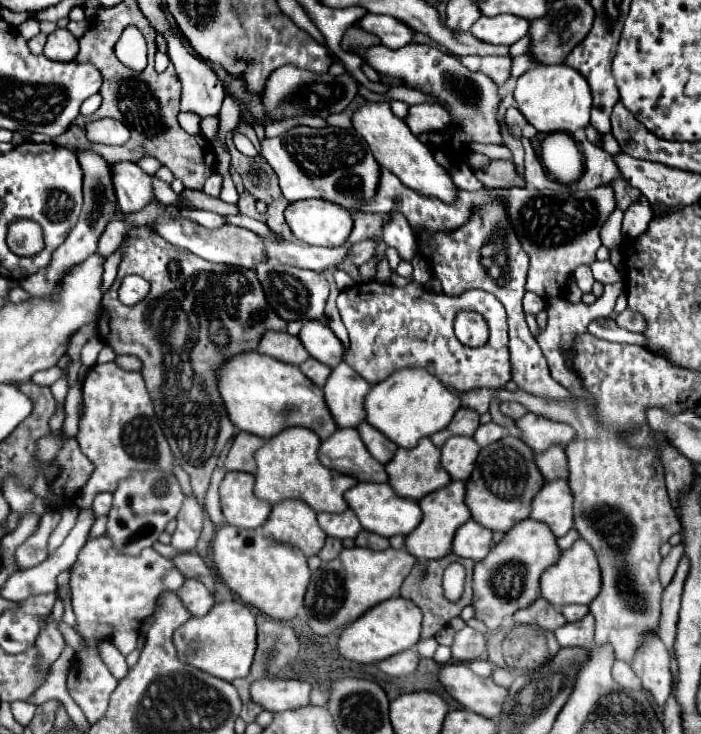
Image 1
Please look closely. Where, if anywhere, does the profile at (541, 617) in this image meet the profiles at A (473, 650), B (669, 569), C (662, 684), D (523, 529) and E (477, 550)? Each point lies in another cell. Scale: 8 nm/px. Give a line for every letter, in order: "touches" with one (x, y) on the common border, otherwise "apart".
A: apart
B: apart
C: apart
D: touches (525, 607)
E: apart

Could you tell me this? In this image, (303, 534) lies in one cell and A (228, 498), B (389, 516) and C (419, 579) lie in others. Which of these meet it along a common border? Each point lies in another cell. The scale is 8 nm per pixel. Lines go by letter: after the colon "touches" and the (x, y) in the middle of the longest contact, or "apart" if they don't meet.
A: touches (268, 517)
B: apart
C: apart

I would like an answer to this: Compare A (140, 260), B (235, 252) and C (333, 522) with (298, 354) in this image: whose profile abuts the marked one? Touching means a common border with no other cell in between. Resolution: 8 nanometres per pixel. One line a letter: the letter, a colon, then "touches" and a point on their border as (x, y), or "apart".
A: touches (265, 334)
B: apart
C: apart

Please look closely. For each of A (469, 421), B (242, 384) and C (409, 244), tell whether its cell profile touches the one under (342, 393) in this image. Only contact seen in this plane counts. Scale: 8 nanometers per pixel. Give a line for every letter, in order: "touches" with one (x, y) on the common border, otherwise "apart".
A: apart
B: touches (329, 409)
C: apart

